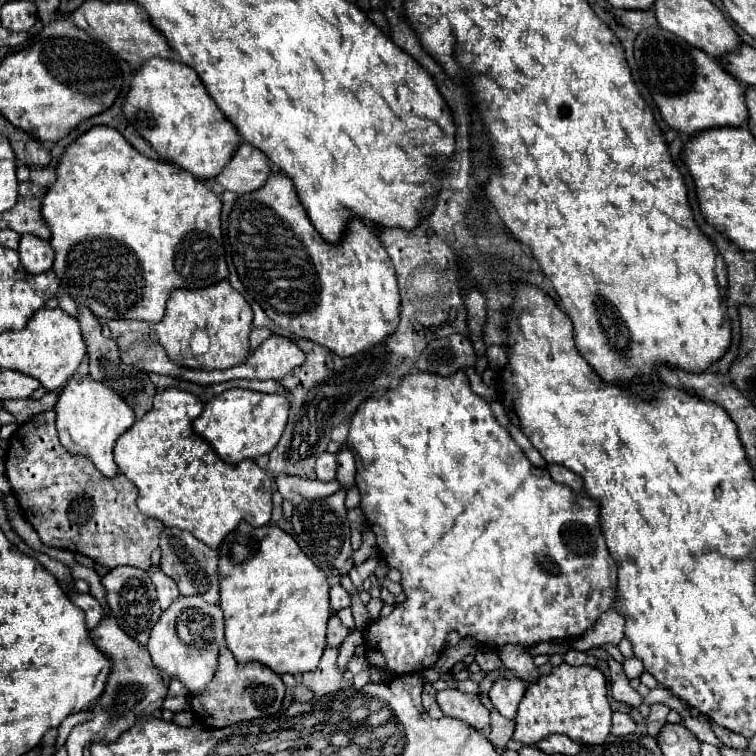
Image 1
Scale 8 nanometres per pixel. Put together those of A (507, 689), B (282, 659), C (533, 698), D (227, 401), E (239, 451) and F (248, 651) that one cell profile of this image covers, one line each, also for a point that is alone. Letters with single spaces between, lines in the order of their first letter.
A
B F
C
D E

